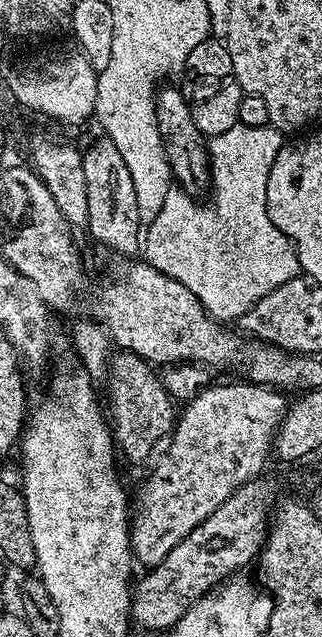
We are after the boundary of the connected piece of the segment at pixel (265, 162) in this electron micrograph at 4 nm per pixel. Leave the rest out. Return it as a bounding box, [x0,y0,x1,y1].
[141,124,300,323]

